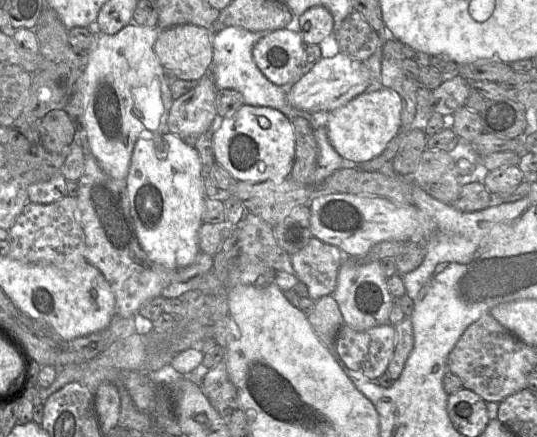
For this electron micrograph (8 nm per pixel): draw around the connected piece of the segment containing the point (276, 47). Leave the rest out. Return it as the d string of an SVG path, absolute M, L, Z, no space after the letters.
M286 28L268 32L254 45L253 58L268 80L280 87L287 85L305 64L301 33Z

